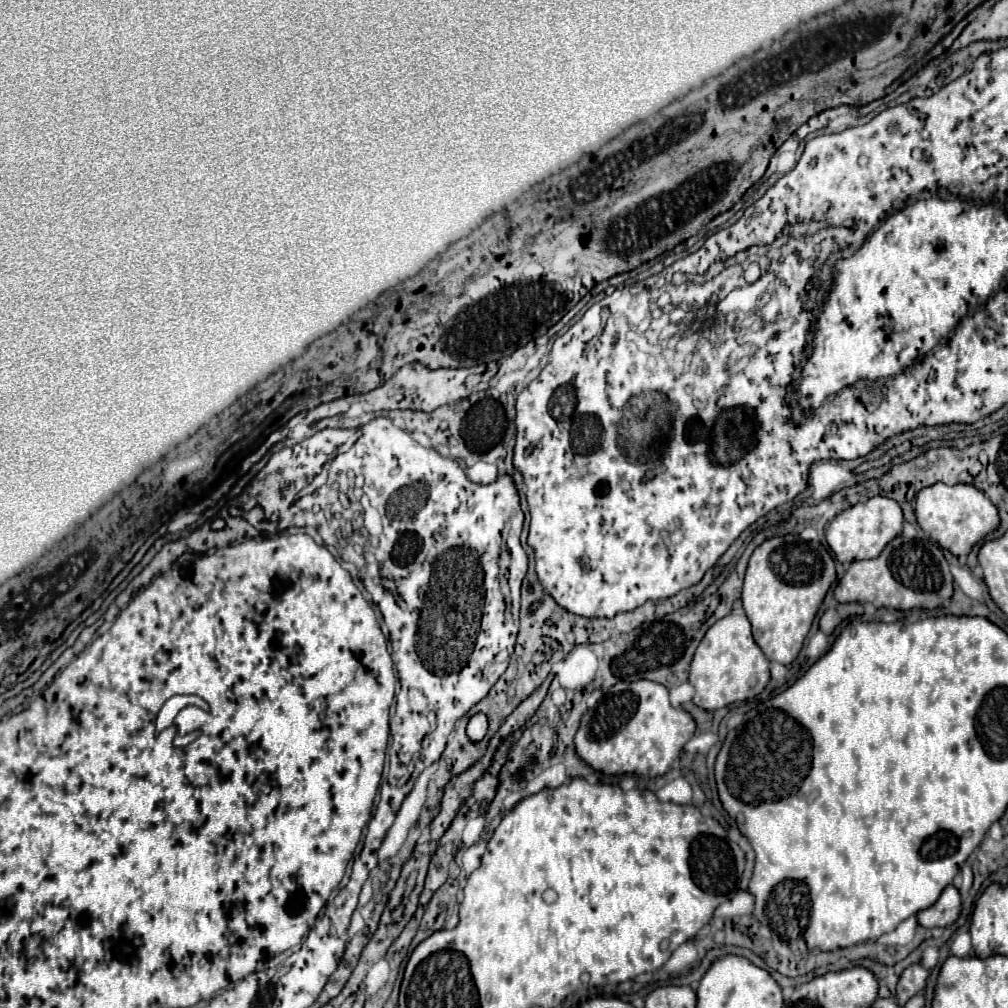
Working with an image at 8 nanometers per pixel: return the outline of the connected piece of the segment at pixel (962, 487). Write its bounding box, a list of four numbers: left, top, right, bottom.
[915,484,999,556]

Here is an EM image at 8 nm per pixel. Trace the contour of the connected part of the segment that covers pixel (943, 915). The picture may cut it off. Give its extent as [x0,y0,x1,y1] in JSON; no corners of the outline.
[917,886,961,928]

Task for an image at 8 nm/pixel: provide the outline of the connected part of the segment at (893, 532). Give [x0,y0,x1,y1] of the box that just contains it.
[825,496,905,564]

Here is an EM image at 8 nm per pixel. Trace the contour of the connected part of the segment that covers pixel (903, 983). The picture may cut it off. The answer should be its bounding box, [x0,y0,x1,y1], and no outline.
[897,964,929,1006]

